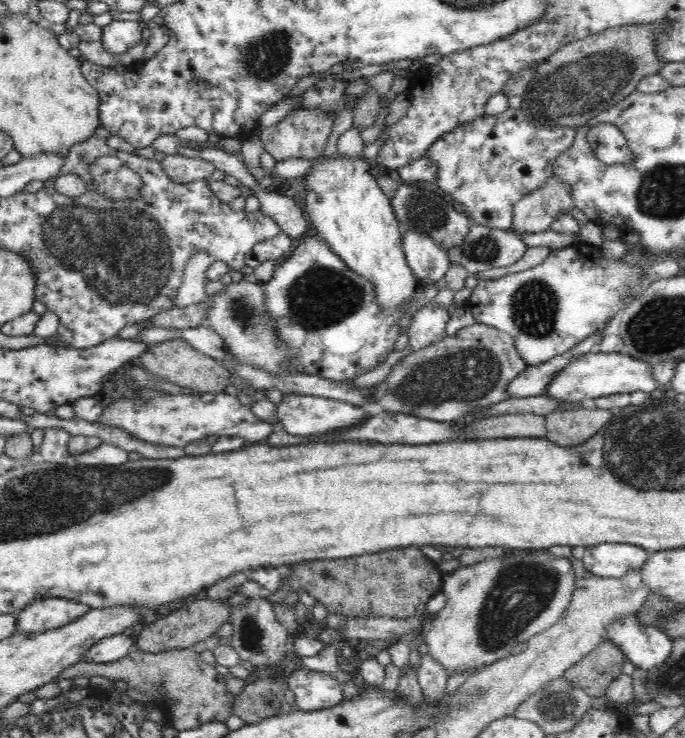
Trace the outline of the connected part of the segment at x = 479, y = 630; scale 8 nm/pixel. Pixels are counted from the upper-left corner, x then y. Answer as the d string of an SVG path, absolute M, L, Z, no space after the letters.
M511 549L510 552L506 552L506 554L500 558L486 559L470 566L463 566L452 572L443 573L442 591L447 598L445 606L434 614L435 617L432 622L430 622L430 626L423 631L425 642L428 645L428 654L432 654L435 660L438 660L438 662L444 665L444 669L446 669L446 673L448 673L448 678L456 674L456 672L466 672L467 668L473 666L477 667L473 673L476 674L482 667L486 667L498 660L502 660L502 658L510 656L512 649L517 646L517 644L520 644L520 642L527 642L532 636L540 634L540 632L544 632L547 628L556 624L564 612L566 612L568 604L570 604L577 579L578 578L574 575L574 568L572 567L570 558L558 558L552 555L550 551L543 549L529 549L529 551L528 549Z

